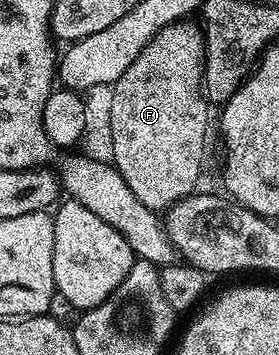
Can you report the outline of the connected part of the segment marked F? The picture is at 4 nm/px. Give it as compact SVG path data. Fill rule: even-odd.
M183 20L173 22L164 27L160 32L156 32L156 36L152 36L152 40L140 52L140 56L136 56L136 60L132 60L132 64L128 64L128 72L124 72L124 76L120 76L120 80L116 80L110 94L110 154L112 164L120 172L120 176L124 176L124 184L128 184L128 188L132 188L132 192L136 196L136 200L140 200L140 204L144 204L150 210L155 212L165 212L171 206L195 193L199 189L198 177L202 174L202 161L206 158L206 106L208 107L208 99L202 89L202 73L206 70L206 38L202 35L201 25L194 20Z

